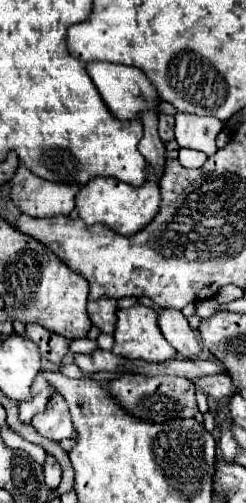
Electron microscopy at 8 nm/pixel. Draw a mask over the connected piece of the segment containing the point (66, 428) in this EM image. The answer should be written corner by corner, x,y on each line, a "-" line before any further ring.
53,394
47,402
45,412
35,414
31,420
31,426
45,438
61,442
67,438
75,438
75,428
71,422
71,412
61,394

